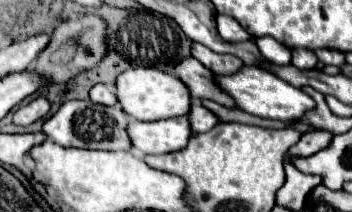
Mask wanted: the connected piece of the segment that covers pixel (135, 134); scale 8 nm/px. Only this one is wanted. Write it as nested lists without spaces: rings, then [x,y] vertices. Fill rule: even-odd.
[[[187,116],[167,118],[157,122],[129,122],[129,138],[143,154],[167,154],[189,144],[191,124]]]

